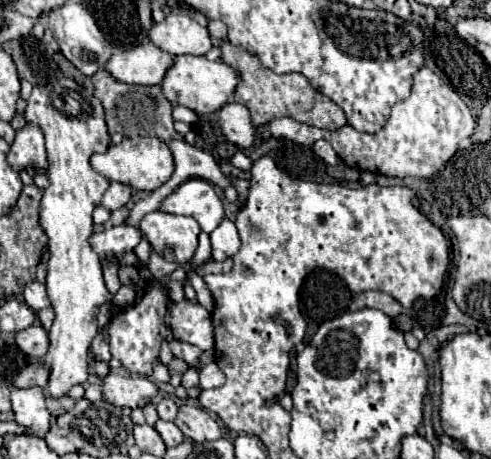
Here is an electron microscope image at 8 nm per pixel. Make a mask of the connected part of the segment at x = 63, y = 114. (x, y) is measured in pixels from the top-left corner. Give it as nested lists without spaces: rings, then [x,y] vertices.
[[[60,79],[52,85],[36,85],[32,89],[24,117],[28,123],[42,129],[48,151],[50,185],[42,193],[40,225],[48,235],[50,259],[46,289],[52,309],[56,311],[56,319],[48,331],[50,347],[44,361],[50,369],[48,393],[58,399],[66,395],[72,385],[88,381],[88,351],[98,333],[98,307],[104,301],[115,301],[121,308],[130,307],[135,303],[138,292],[144,293],[144,288],[123,285],[119,293],[110,294],[102,279],[100,255],[90,247],[90,237],[94,235],[92,211],[100,205],[102,195],[110,187],[110,181],[90,167],[90,155],[106,153],[110,147],[102,103],[72,79]]]

